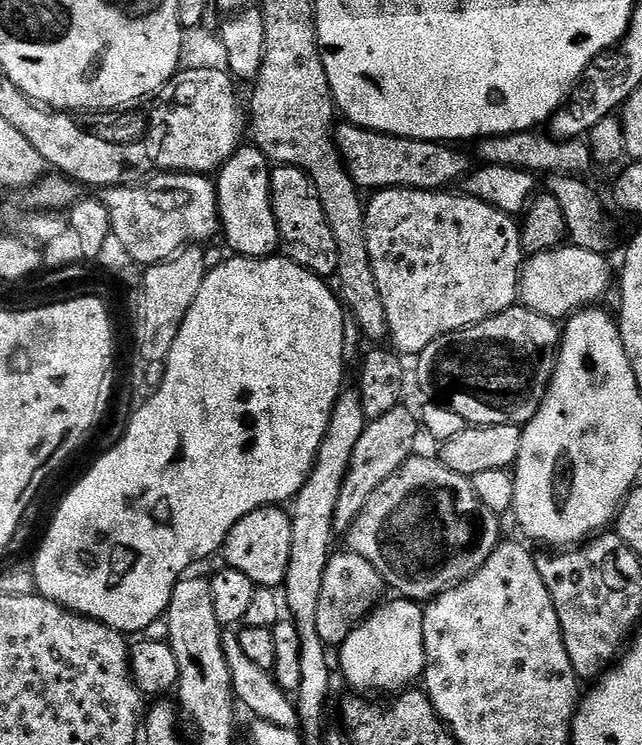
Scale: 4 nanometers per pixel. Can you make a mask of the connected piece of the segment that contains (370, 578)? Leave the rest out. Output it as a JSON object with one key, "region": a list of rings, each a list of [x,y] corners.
{"region":[[[350,550],[343,551],[328,557],[326,575],[322,577],[322,594],[318,597],[318,638],[322,638],[326,646],[343,644],[344,639],[385,599],[386,585],[378,570],[374,570],[366,558]]]}

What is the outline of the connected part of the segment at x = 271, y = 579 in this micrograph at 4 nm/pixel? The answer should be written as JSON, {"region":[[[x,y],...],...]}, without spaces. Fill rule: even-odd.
{"region":[[[283,507],[259,508],[242,518],[224,540],[222,553],[227,567],[242,570],[261,588],[279,589],[290,566],[290,526],[292,517]]]}

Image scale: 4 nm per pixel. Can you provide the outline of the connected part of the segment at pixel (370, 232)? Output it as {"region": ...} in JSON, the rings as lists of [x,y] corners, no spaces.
{"region":[[[382,188],[371,193],[372,201],[370,199],[367,201],[364,210],[366,246],[370,250],[370,266],[374,270],[374,282],[378,282],[378,294],[382,294],[382,307],[386,310],[387,339],[392,340],[391,347],[404,358],[419,357],[420,352],[426,350],[426,346],[430,346],[430,342],[434,342],[440,336],[469,328],[478,322],[489,320],[492,316],[502,314],[517,303],[520,295],[520,270],[526,259],[524,243],[520,241],[520,224],[502,210],[478,198],[467,194],[455,196],[454,193],[452,190],[427,192],[417,188]]]}

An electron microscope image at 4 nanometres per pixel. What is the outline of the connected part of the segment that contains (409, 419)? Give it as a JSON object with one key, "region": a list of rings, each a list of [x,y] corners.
{"region":[[[407,406],[390,410],[390,414],[382,414],[382,418],[368,420],[362,430],[362,438],[358,438],[358,446],[354,446],[354,454],[350,458],[350,466],[346,478],[342,482],[342,494],[338,494],[338,506],[334,510],[333,529],[337,533],[347,533],[348,527],[358,518],[358,514],[368,505],[370,494],[390,478],[417,451],[416,435],[421,435],[422,428],[418,416]]]}

